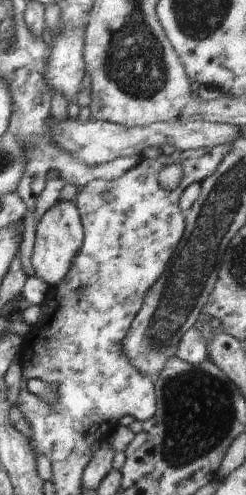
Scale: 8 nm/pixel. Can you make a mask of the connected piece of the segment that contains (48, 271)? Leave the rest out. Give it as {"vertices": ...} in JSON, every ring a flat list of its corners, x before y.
{"vertices":[[58,200,41,215,36,226,32,253,32,265,36,276,45,281,50,288,63,280,64,276,71,270,73,260,77,256,83,241,84,228,76,204]]}

